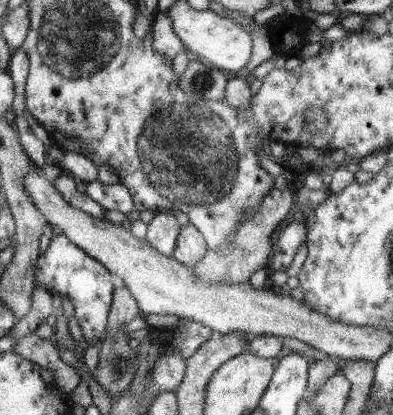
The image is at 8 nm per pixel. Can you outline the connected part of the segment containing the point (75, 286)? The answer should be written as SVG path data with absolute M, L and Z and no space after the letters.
M56 236L52 242L44 256L37 255L36 286L46 288L53 295L58 291L63 299L69 297L86 341L96 343L100 341L99 337L107 327L107 317L111 309L113 299L111 273L97 259L86 255L82 248L74 245L68 238Z

